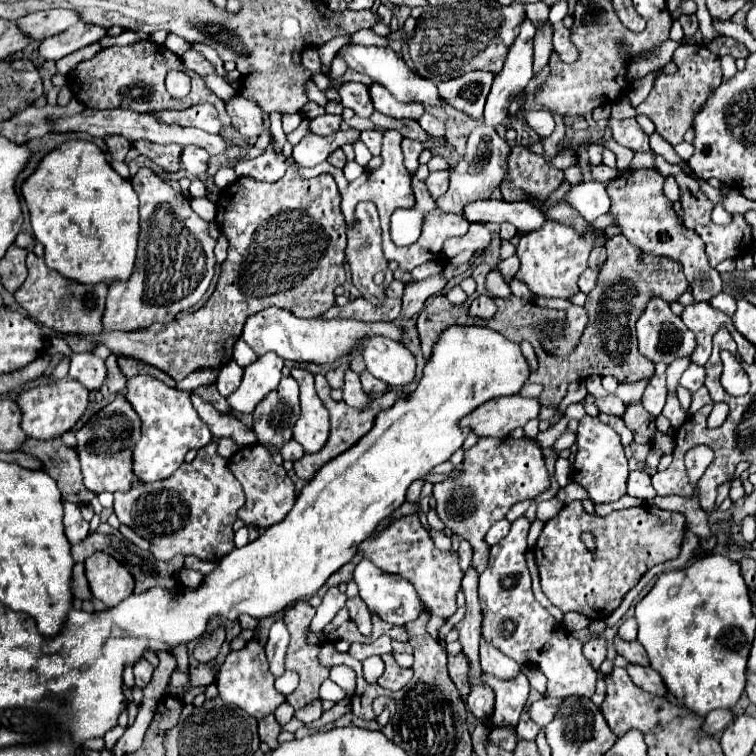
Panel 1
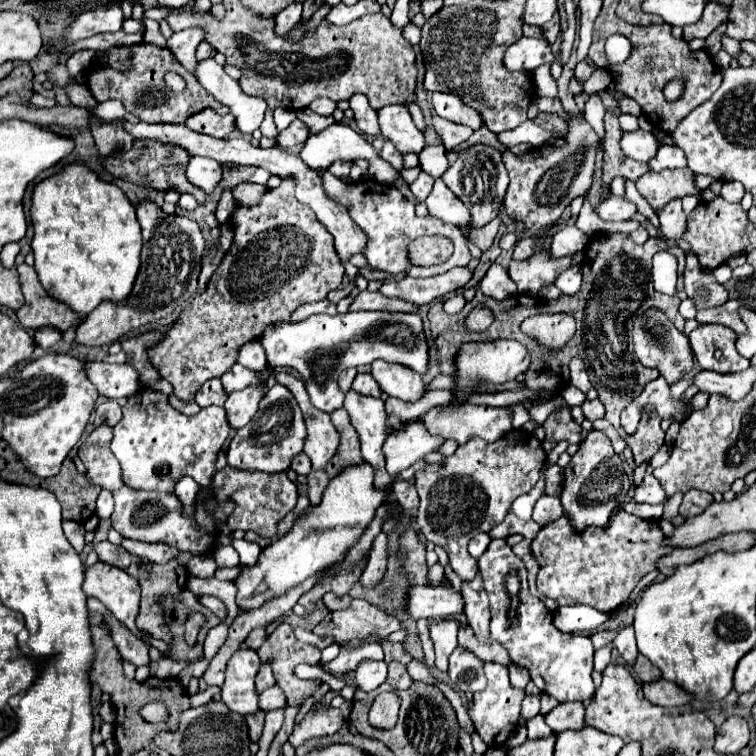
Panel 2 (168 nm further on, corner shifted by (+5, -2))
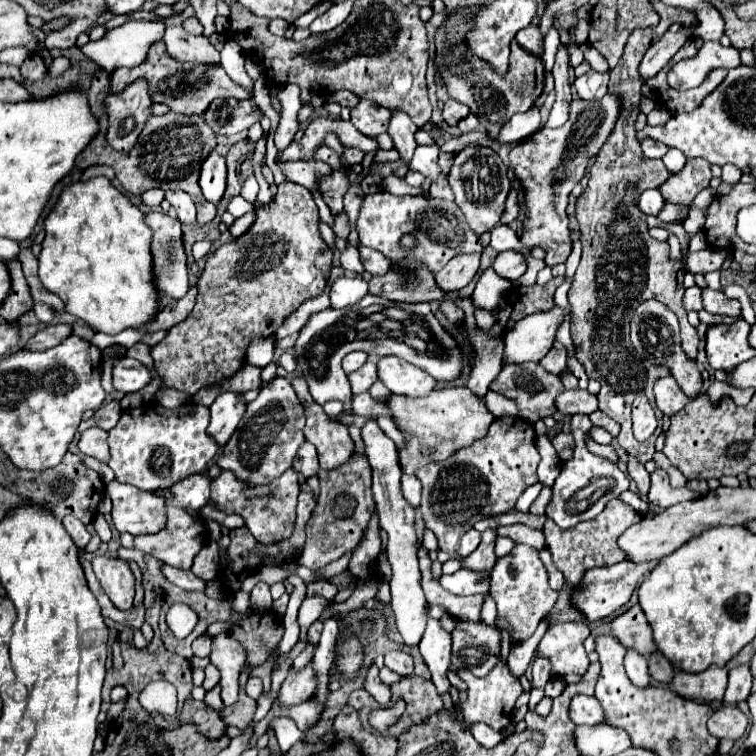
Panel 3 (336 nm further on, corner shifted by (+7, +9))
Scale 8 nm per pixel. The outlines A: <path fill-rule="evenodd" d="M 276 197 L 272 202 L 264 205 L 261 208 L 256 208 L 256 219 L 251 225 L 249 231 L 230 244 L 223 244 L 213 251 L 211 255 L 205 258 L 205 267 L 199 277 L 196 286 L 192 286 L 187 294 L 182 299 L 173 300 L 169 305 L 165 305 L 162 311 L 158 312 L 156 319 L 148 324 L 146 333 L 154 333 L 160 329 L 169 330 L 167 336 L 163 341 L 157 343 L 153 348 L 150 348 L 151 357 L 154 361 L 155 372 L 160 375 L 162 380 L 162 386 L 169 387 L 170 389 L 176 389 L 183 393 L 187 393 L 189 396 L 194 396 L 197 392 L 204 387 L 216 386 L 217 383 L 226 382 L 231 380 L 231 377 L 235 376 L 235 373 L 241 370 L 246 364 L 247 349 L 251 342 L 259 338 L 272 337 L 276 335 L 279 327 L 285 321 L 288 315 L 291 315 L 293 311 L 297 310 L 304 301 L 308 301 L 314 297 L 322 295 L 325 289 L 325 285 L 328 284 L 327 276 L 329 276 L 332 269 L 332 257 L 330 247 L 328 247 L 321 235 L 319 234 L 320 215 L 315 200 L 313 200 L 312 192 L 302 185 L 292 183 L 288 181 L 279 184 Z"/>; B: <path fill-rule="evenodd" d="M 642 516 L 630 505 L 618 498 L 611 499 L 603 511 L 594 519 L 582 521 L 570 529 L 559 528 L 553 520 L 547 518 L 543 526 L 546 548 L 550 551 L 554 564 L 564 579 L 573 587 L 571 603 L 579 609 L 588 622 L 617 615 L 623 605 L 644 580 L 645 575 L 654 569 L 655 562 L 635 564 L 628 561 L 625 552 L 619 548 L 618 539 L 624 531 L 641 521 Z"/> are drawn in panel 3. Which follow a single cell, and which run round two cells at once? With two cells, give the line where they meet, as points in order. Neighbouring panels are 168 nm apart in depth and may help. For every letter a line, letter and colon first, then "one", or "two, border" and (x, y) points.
A: two, border (197, 286), (192, 309), (185, 318), (177, 322), (169, 330)
B: two, border (625, 557), (614, 564), (589, 568), (573, 587)

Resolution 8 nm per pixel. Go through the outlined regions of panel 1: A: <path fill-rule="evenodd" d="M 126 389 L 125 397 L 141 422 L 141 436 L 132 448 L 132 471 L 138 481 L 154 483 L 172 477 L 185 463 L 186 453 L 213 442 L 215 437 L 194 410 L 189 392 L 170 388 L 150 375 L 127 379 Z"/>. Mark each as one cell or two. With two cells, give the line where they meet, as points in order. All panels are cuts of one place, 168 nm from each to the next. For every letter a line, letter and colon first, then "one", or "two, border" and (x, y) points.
A: one

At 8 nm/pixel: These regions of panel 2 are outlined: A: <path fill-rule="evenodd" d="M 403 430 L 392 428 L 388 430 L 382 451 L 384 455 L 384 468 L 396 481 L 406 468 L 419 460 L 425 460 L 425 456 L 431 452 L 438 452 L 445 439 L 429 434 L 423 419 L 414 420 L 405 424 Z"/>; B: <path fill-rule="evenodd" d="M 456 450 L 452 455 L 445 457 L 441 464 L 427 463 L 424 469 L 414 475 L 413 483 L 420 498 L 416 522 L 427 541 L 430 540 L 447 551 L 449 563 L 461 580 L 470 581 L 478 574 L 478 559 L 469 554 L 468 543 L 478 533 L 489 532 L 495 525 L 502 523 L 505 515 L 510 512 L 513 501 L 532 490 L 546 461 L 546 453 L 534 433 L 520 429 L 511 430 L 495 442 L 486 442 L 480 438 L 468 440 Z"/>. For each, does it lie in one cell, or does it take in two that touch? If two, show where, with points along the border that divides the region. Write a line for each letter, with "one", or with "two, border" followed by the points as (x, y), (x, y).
A: one
B: one

